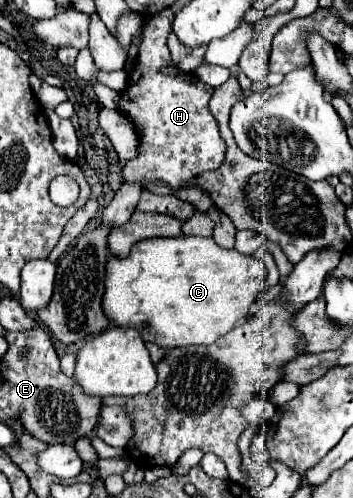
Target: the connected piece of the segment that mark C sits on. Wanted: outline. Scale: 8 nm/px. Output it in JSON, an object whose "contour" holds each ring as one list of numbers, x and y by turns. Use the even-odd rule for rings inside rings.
{"contour":[[177,236,177,238,149,238,143,242,137,242,131,248,131,254,127,258,109,258,107,264,107,284,105,284,105,296,103,296,103,310,107,312,107,318,113,320,117,326,127,326,127,328,137,328,143,336,145,342,155,342,165,350,171,350,175,346,191,346,191,344,213,344,217,338,225,336,227,332,231,332,239,322,247,320,247,316,251,314,251,308,255,306,255,302,261,298,263,290,265,290,265,282,267,282,267,268,265,264,255,258,255,256,245,256,241,252,237,252,235,248,227,250,217,246,217,242,213,238,199,238,199,236]]}

